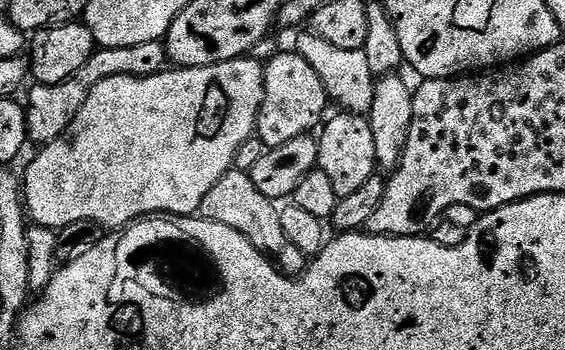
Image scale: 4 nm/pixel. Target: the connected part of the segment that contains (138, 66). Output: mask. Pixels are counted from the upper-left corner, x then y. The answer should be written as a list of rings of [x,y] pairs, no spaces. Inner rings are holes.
[[[164,41],[138,43],[138,47],[97,48],[96,52],[90,55],[87,63],[70,80],[57,85],[36,83],[27,90],[27,93],[29,92],[28,101],[26,100],[29,142],[37,141],[37,146],[43,147],[61,137],[74,123],[78,111],[82,111],[82,103],[86,103],[86,95],[90,95],[92,88],[102,83],[102,79],[110,79],[114,75],[149,77],[155,73],[165,72],[168,64],[168,51]]]

